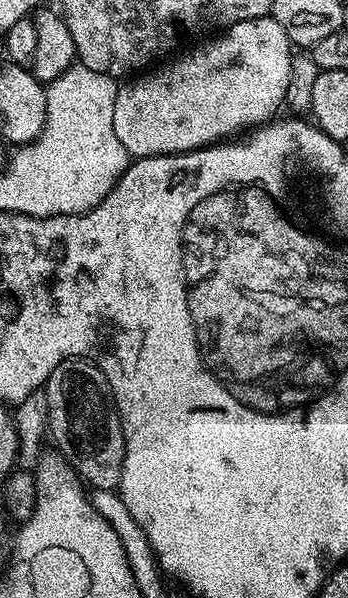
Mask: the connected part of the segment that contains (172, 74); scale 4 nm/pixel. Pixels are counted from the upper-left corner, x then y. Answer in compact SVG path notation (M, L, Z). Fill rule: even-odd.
M270 17L250 19L208 39L211 40L193 48L188 55L176 54L171 57L176 59L168 58L163 61L168 63L160 62L151 69L156 71L148 70L127 81L132 83L119 87L113 105L113 133L117 133L117 141L125 145L128 156L148 159L151 155L179 155L183 151L196 151L198 147L209 147L220 141L230 140L243 133L238 131L243 131L246 127L262 127L280 114L279 106L284 106L289 87L293 56L291 38L281 24Z

